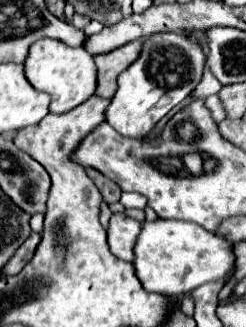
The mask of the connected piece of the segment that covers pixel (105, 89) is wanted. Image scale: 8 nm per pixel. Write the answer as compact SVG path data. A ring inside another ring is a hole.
M144 39L132 41L124 47L118 47L110 53L96 55L94 61L98 65L98 89L96 95L112 97L116 93L116 79L120 71L128 69L140 55L140 47L144 47Z

